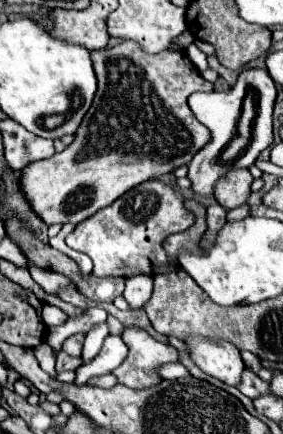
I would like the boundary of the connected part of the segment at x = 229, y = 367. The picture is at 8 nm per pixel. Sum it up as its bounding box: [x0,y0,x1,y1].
[190,337,246,387]

